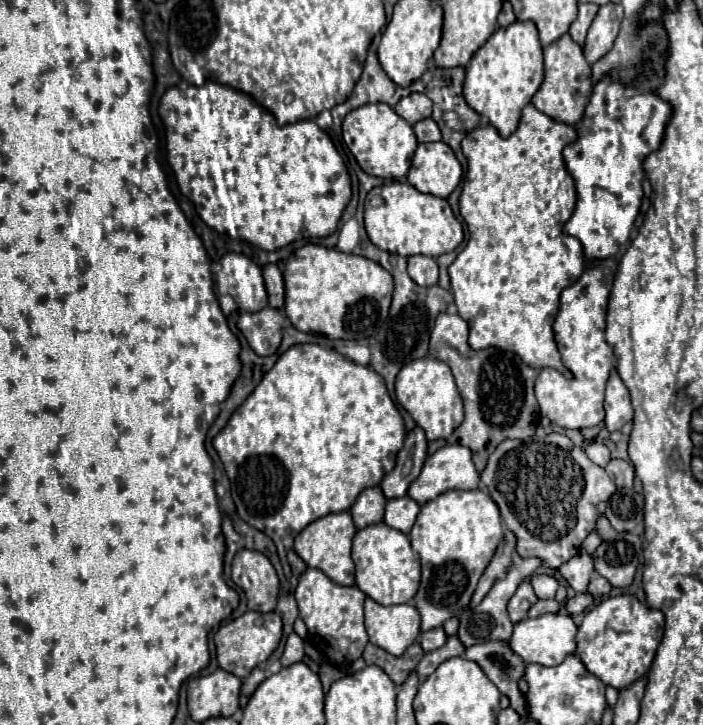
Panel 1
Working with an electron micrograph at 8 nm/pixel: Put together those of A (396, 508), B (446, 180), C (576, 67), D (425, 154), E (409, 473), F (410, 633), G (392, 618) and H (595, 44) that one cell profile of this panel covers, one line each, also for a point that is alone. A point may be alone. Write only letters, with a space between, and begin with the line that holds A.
A
B D
C
E
F G
H

